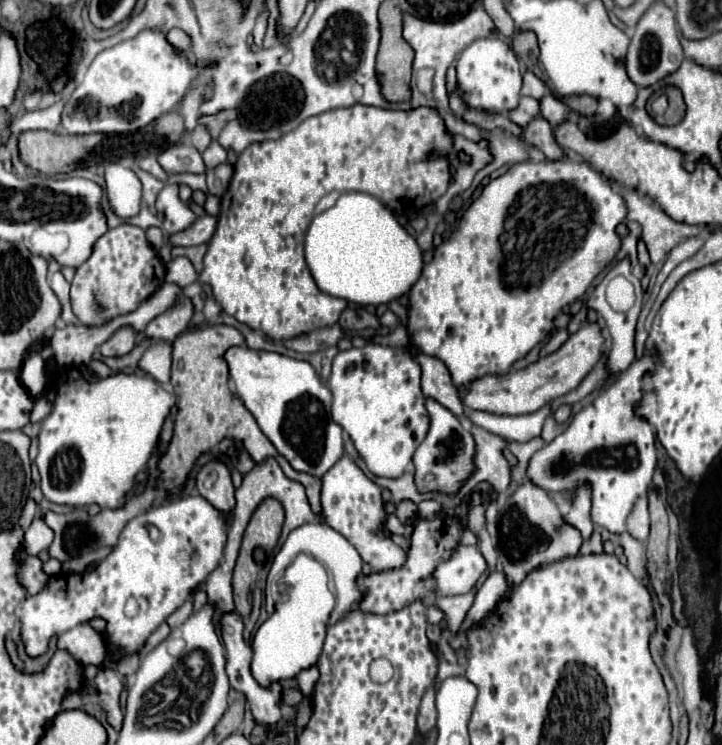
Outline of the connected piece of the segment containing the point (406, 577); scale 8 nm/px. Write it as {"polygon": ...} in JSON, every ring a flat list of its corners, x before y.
{"polygon":[[443,515,443,519,435,517,431,521,423,521,423,519,415,521,409,557,403,569,395,569,395,573,371,573,369,577,365,575,359,577,359,587,361,591,367,593,365,599,359,603,361,609,367,609,369,613,389,613,391,609,401,609,403,605,407,605,407,601,415,601,419,597,423,597,423,601,429,601,427,599,429,595,431,599,435,597,435,593,431,591,435,587,435,579,431,577,431,573,441,561,445,561,453,553,461,537,459,521,447,515]]}

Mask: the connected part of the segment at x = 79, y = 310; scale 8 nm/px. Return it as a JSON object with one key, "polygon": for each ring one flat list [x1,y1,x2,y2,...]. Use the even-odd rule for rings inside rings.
{"polygon":[[123,223,101,235,93,253,75,269,71,281,71,307,81,325,101,327,113,317,135,311,165,281,165,263,151,247,141,227]]}

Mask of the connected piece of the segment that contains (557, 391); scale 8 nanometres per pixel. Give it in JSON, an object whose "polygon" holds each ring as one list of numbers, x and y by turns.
{"polygon":[[587,321,563,343,561,349,539,359,537,363,531,363,529,367,521,371,511,371,507,375,487,375,473,381,469,393,463,397,463,403,471,409,495,409,495,413,533,413,555,397,561,397,575,389,601,359,603,343,605,337,601,323]]}

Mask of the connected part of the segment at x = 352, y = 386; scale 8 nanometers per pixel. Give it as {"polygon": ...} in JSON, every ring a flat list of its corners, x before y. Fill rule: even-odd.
{"polygon":[[371,343,363,349,353,347,337,353,329,389,333,393,331,417,349,433,367,469,377,477,401,477,429,431,429,415,421,391,421,367,411,351]]}

